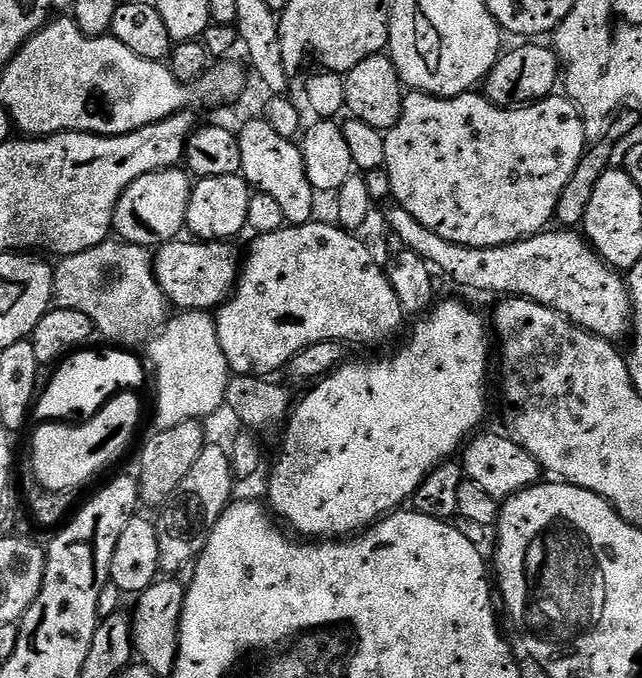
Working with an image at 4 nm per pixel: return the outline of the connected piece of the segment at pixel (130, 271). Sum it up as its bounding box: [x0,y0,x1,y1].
[54,238,170,345]

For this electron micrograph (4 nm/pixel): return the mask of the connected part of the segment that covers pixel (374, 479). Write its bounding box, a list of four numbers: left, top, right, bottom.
[268,300,488,538]

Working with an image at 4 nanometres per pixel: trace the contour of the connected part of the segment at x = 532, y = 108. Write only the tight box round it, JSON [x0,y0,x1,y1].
[384,91,586,248]

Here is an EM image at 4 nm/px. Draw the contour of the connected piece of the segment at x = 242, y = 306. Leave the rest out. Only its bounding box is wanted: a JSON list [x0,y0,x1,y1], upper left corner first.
[216,222,406,374]

